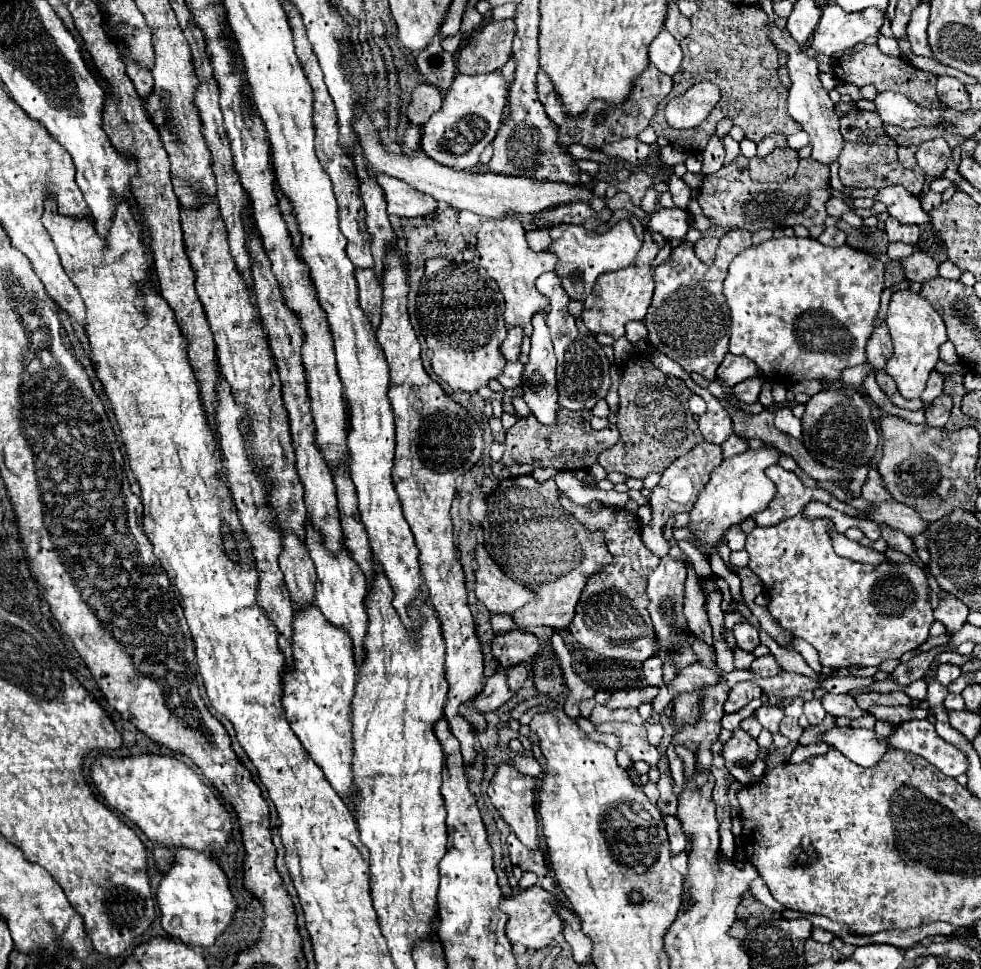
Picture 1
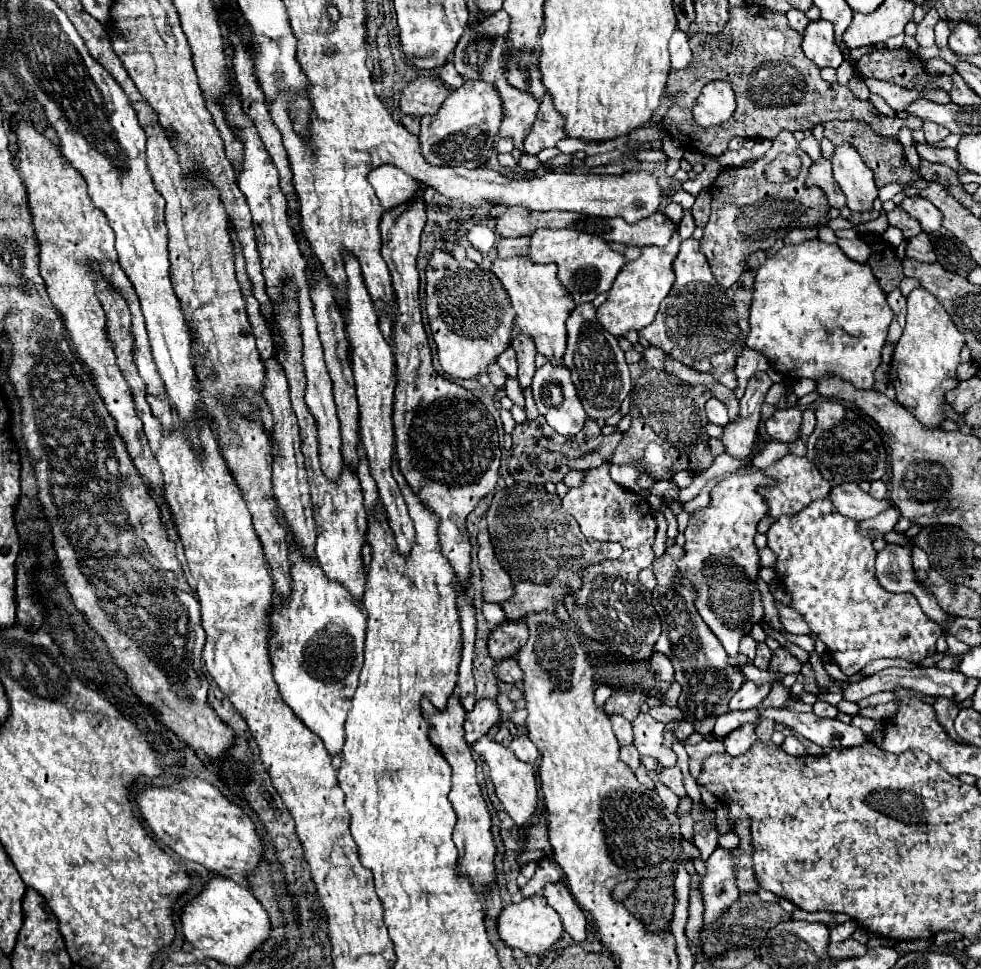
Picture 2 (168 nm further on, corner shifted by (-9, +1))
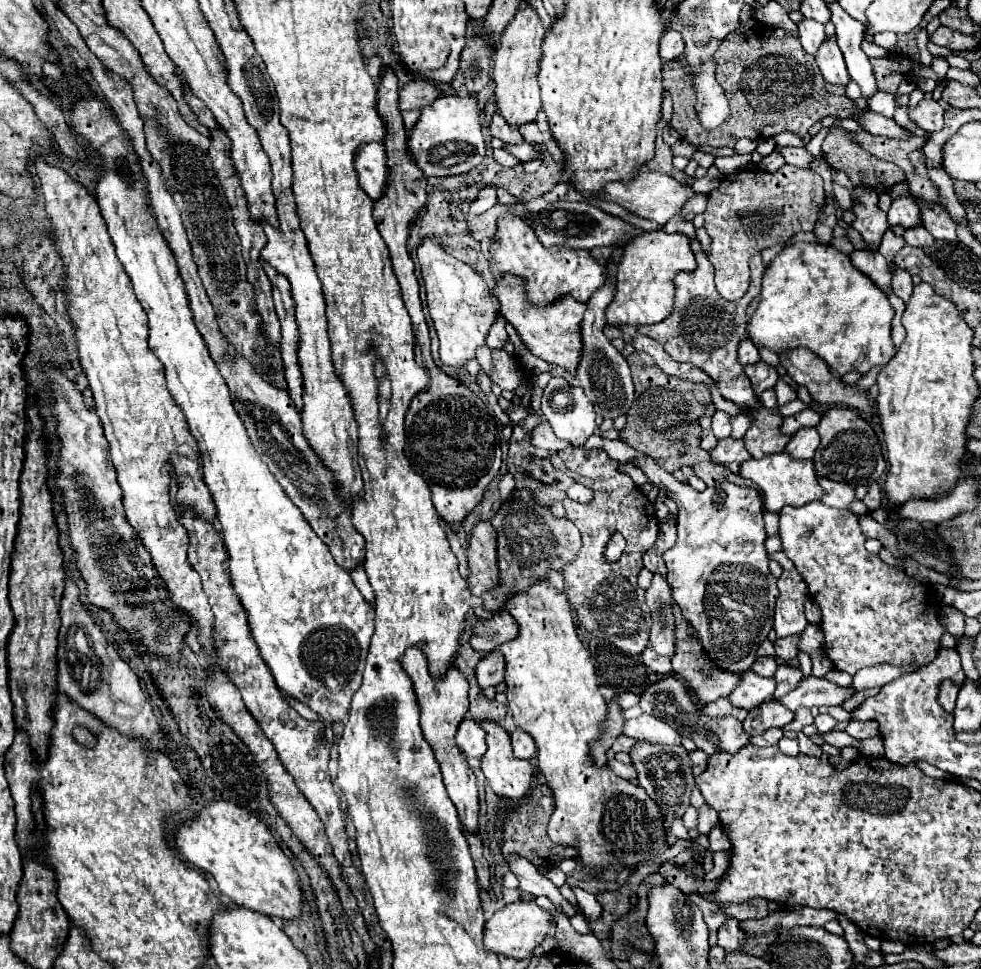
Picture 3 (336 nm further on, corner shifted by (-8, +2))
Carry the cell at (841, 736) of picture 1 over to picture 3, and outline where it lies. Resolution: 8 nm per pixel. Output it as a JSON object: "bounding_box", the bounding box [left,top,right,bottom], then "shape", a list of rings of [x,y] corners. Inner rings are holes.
{"bounding_box":[744,701,794,735],"shape":[[[766,701],[758,705],[758,709],[748,711],[748,717],[744,719],[744,731],[748,735],[762,735],[764,731],[772,727],[784,727],[794,719],[794,713],[780,705],[778,701]]]}

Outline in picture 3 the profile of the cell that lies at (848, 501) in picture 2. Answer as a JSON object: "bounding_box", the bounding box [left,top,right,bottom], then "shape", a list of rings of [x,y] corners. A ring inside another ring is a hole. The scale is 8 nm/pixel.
{"bounding_box":[818,477,854,509],"shape":[[[818,477],[818,483],[826,491],[824,497],[820,499],[822,503],[826,503],[830,507],[836,507],[836,509],[846,509],[854,501],[854,487],[850,487],[846,483],[830,481],[826,477]]]}

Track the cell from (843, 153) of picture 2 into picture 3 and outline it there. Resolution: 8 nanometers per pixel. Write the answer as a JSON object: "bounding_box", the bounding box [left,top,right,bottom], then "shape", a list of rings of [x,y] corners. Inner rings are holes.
{"bounding_box":[852,187,890,251],"shape":[[[856,187],[858,205],[854,205],[856,221],[852,223],[852,227],[862,235],[868,251],[878,251],[882,235],[890,225],[886,221],[886,213],[878,207],[878,195],[864,193],[864,189],[866,187]]]}

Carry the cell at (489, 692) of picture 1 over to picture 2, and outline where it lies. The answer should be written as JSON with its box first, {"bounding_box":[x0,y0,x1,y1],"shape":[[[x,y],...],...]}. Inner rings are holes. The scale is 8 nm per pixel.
{"bounding_box":[465,698,501,744],"shape":[[[493,698],[477,700],[475,708],[465,718],[465,740],[469,744],[479,740],[481,736],[487,734],[487,730],[495,722],[499,722],[499,718],[501,718],[501,708],[499,708],[497,700],[493,700]]]}

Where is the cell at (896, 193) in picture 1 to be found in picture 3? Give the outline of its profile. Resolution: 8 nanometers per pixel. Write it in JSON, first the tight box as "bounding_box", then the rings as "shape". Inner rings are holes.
{"bounding_box":[918,203,958,243],"shape":[[[918,203],[922,209],[922,223],[926,225],[926,229],[930,231],[930,235],[934,239],[946,239],[950,243],[958,243],[958,235],[956,235],[956,223],[952,221],[952,217],[948,215],[946,209],[942,209],[938,203],[932,207],[926,207],[922,203]]]}

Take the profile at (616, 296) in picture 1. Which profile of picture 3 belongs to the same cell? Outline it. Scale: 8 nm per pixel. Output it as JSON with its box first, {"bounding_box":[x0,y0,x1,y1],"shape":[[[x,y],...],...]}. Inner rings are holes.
{"bounding_box":[606,231,696,325],"shape":[[[652,231],[652,233],[640,233],[634,237],[622,257],[622,263],[618,265],[618,285],[616,285],[616,295],[612,303],[606,309],[606,319],[608,325],[654,325],[662,319],[666,319],[672,309],[674,309],[674,277],[680,271],[694,271],[696,269],[696,259],[690,249],[690,239],[684,233],[666,233],[666,231]]]}

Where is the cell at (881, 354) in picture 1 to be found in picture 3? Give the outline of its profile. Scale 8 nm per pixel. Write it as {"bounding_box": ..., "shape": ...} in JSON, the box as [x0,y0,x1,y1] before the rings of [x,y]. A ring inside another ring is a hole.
{"bounding_box":[892,267,914,303],"shape":[[[894,267],[894,273],[892,273],[892,289],[894,289],[894,293],[896,293],[904,303],[908,303],[908,299],[910,299],[910,295],[912,295],[912,289],[914,289],[914,285],[912,285],[912,275],[906,273],[906,271],[900,269],[900,267]]]}

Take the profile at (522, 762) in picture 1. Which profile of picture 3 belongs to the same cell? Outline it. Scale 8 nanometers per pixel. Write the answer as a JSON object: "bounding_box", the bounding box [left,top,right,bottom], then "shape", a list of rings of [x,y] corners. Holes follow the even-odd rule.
{"bounding_box":[510,729,536,759],"shape":[[[516,729],[514,733],[510,734],[510,737],[513,753],[518,759],[530,759],[530,757],[536,753],[534,739],[532,739],[526,731]]]}

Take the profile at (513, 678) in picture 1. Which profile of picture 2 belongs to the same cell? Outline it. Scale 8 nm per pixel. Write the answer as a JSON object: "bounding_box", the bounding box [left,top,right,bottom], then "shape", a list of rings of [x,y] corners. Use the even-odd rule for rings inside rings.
{"bounding_box":[495,658,523,686],"shape":[[[515,658],[499,662],[495,672],[497,672],[497,678],[507,682],[507,684],[517,684],[519,686],[523,682],[523,670],[521,670],[521,666],[519,666],[519,662]]]}

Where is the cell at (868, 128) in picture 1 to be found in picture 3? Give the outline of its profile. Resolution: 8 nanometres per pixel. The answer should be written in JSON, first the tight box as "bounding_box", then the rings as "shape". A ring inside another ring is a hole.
{"bounding_box":[822,127,906,191],"shape":[[[838,127],[830,129],[822,143],[822,153],[826,163],[836,171],[846,173],[854,187],[868,185],[882,191],[906,179],[902,169],[866,153],[860,145],[854,145],[854,141],[846,137],[844,129]]]}

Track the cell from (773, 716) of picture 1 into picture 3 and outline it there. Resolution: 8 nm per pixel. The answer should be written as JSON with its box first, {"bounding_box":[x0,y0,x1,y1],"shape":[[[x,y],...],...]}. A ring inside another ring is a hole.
{"bounding_box":[774,665,802,697],"shape":[[[780,665],[778,671],[776,671],[776,675],[774,675],[774,679],[778,683],[776,691],[774,691],[774,697],[780,697],[780,695],[790,693],[798,685],[798,681],[802,679],[802,671],[800,671],[800,667]]]}

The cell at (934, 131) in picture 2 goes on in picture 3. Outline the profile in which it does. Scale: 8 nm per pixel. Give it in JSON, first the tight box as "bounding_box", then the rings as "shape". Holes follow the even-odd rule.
{"bounding_box":[908,99,944,133],"shape":[[[922,99],[914,109],[908,111],[908,117],[924,131],[934,133],[944,125],[944,107],[934,99]]]}

